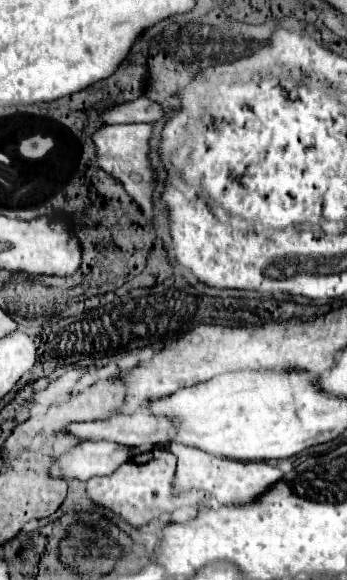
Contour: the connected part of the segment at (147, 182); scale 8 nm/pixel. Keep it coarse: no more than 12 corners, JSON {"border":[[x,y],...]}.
{"border":[[152,123],[108,125],[96,163],[154,217]]}

